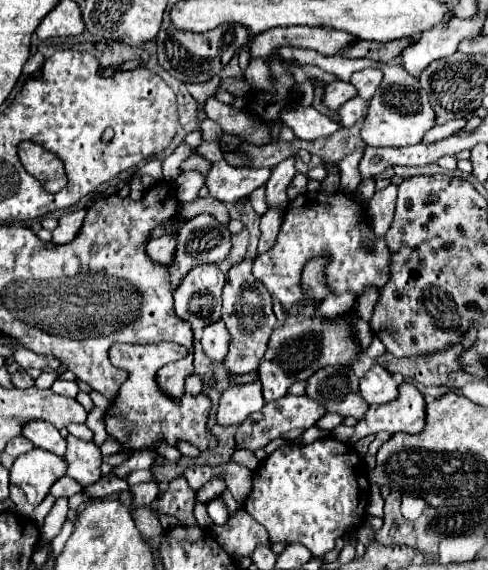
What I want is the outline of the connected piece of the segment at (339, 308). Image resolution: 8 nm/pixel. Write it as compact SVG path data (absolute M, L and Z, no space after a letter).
M343 293L343 295L335 295L335 297L327 297L321 303L321 313L325 319L335 319L337 315L343 315L345 311L351 311L355 303L355 295L353 293Z

